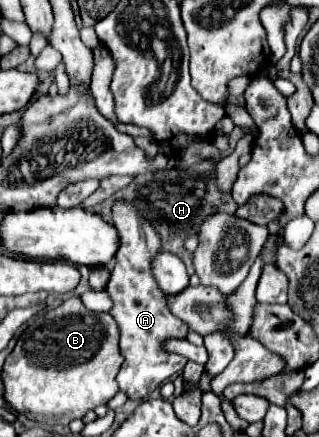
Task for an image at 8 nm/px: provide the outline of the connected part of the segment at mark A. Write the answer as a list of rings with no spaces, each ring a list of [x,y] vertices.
[[[114,203],[112,211],[112,225],[118,229],[120,245],[116,251],[116,267],[106,285],[106,293],[114,303],[108,313],[118,325],[118,347],[120,355],[124,357],[116,381],[130,399],[142,401],[166,379],[184,369],[186,359],[162,353],[162,341],[170,337],[186,337],[188,325],[168,311],[164,293],[158,289],[158,283],[150,273],[150,257],[154,257],[154,253],[160,251],[158,233],[154,233],[154,227],[128,203]]]

